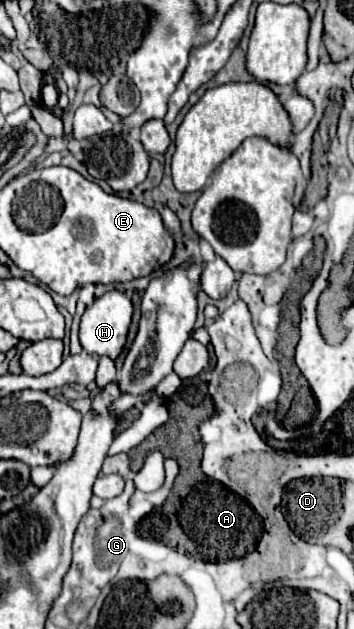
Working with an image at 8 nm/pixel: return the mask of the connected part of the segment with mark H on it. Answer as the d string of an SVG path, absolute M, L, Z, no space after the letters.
M107 291L105 295L97 297L95 303L91 307L87 307L87 311L81 317L81 329L79 329L81 347L91 355L99 355L99 357L105 355L105 357L117 359L119 353L123 351L123 345L125 345L125 339L127 339L131 315L133 315L131 299L125 293Z

